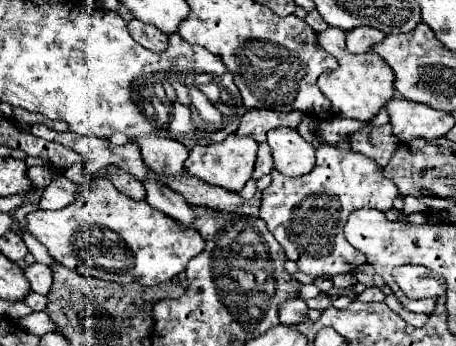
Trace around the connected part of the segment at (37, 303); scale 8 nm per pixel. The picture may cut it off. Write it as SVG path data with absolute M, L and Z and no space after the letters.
M29 290L29 296L25 296L23 304L27 304L27 306L33 308L33 310L45 310L47 298L41 296L41 294L37 294L37 292L33 292L33 290Z

